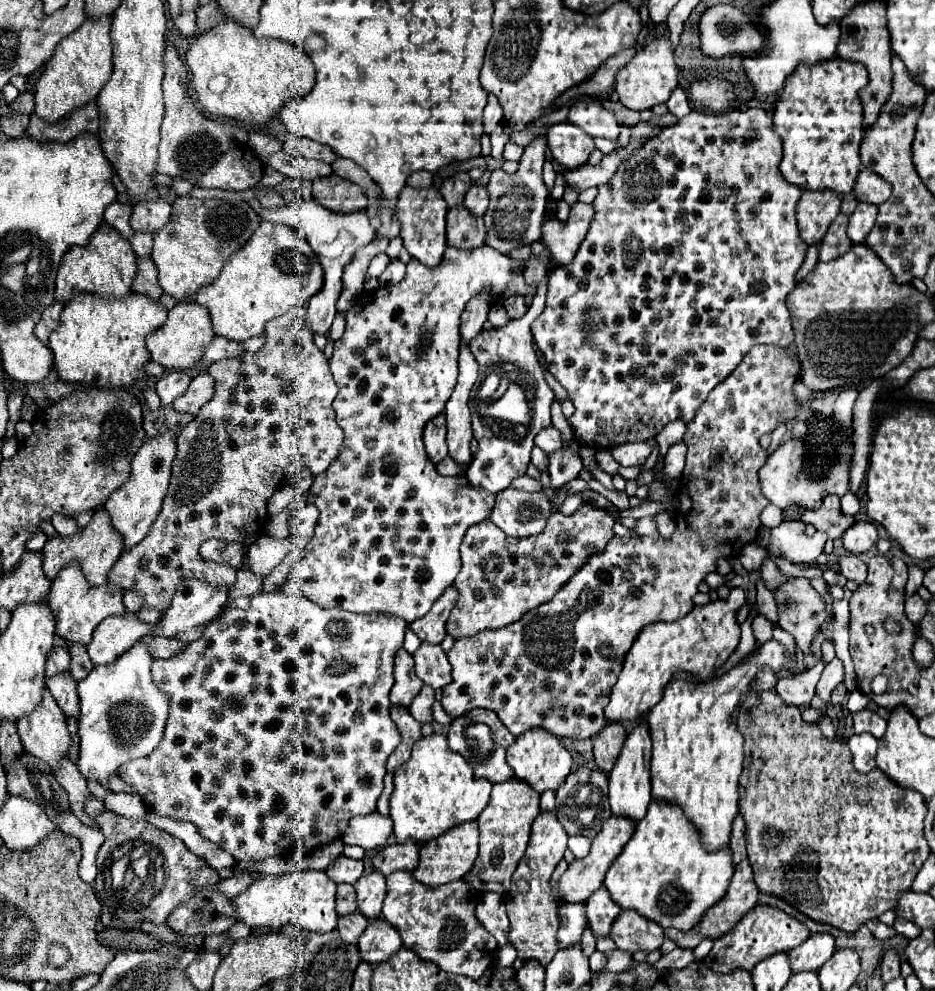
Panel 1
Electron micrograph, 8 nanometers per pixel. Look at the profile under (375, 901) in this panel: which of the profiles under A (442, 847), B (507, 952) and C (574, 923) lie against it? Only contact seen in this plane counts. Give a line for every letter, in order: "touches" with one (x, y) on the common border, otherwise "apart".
A: apart
B: apart
C: apart

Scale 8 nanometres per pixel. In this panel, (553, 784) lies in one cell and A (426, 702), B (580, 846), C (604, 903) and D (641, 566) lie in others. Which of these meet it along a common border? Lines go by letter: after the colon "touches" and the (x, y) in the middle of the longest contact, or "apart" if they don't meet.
A: apart
B: apart
C: apart
D: touches (540, 729)

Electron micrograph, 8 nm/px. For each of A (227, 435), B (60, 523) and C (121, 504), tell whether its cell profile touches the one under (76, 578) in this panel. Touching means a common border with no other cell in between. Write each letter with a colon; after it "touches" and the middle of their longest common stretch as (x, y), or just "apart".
A: touches (116, 584)
B: apart
C: apart

